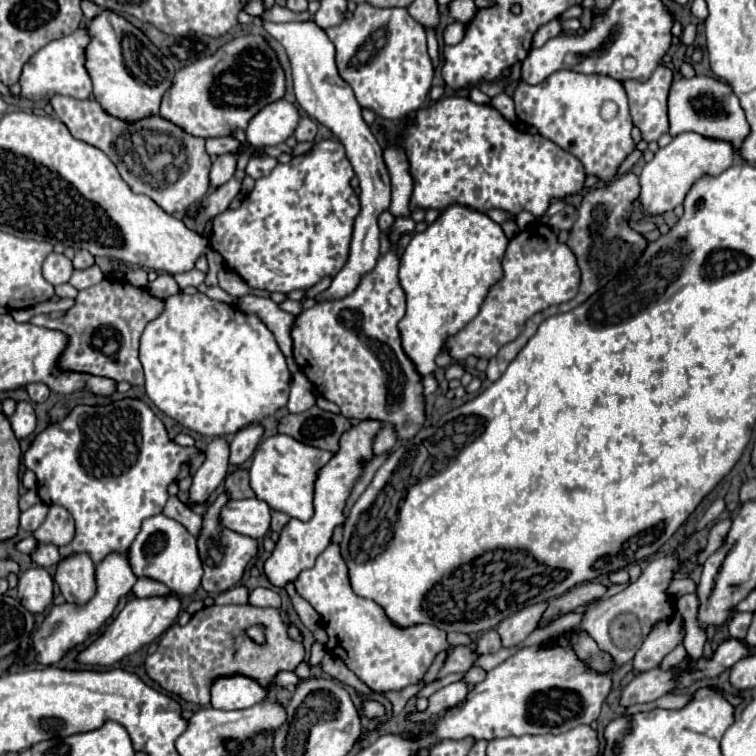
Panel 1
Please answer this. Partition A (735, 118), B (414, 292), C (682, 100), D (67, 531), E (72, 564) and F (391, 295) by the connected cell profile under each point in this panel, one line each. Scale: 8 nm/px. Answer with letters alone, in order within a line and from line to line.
A C
B
D
E
F

